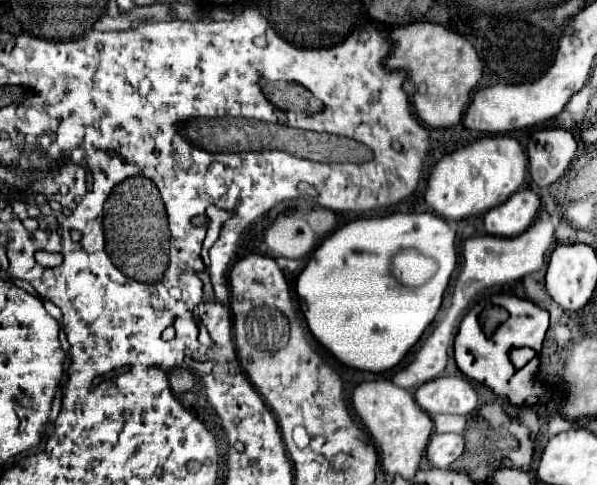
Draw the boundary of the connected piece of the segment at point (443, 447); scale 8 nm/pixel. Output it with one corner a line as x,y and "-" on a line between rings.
434,432
430,438
430,444
426,448
426,458
436,468
448,468
462,452
464,452
464,436
462,434

